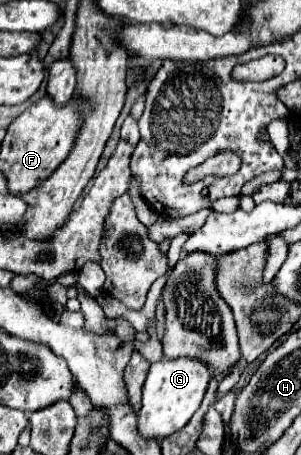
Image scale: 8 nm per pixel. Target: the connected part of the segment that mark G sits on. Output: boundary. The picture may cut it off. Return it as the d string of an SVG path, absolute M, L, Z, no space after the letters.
M197 357L161 359L153 363L143 385L143 401L139 409L139 429L143 437L163 439L183 429L199 409L209 381L211 381L211 367Z

